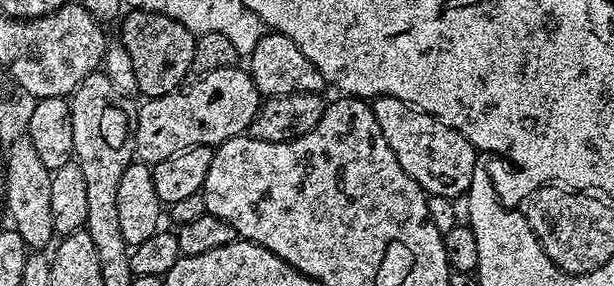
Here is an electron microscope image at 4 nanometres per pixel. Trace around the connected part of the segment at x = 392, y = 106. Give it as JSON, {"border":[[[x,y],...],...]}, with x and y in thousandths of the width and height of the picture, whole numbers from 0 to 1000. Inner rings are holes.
{"border":[[[616,336],[604,360],[604,392],[607,409],[614,409],[614,437],[621,437],[621,465],[627,465],[634,521],[640,521],[640,549],[653,563],[653,591],[660,591],[660,605],[679,633],[686,664],[697,682],[717,682],[735,699],[759,682],[764,633],[770,633],[777,531],[756,472],[707,402],[669,374],[647,339]]]}

